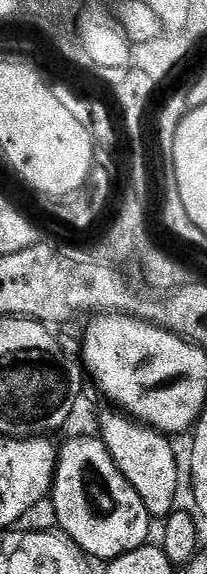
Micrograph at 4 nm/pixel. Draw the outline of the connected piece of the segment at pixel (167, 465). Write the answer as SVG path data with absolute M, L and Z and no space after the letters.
M110 410L102 416L102 432L100 438L106 449L112 454L116 466L128 478L128 482L140 494L146 503L151 517L165 518L175 511L178 500L178 456L163 433L157 428L149 427L129 416L121 410Z

